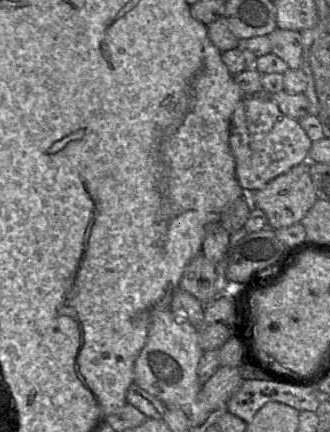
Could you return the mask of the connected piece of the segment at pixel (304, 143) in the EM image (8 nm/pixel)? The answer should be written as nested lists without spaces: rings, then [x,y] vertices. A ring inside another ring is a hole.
[[[244,97],[236,106],[230,127],[230,149],[235,159],[236,177],[245,193],[253,193],[296,165],[308,161],[311,139],[299,120],[283,114],[269,97]]]

